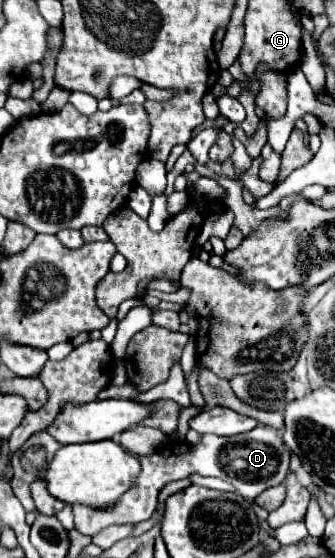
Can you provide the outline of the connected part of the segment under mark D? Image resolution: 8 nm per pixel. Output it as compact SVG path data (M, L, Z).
M258 424L254 430L238 434L238 436L214 436L206 434L202 436L202 442L198 446L190 446L186 442L168 442L160 448L160 452L154 452L150 456L138 456L142 464L142 472L138 480L132 484L130 492L122 496L120 504L114 508L106 510L94 510L86 508L82 504L74 504L74 524L76 530L82 534L94 536L102 528L112 526L112 524L126 524L126 522L142 522L152 516L156 510L158 494L160 490L178 478L188 478L190 474L200 474L200 476L216 476L226 482L230 482L236 492L244 498L254 500L258 494L262 494L270 486L278 486L284 482L288 474L288 462L290 462L290 450L286 444L278 438L276 430L272 426Z

